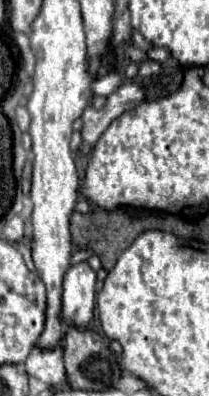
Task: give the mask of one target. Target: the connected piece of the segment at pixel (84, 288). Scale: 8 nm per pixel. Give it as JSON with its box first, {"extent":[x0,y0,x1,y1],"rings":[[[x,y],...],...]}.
{"extent":[63,262,95,330],"rings":[[[87,262],[69,266],[63,280],[63,318],[81,330],[93,318],[95,306],[95,270]]]}

